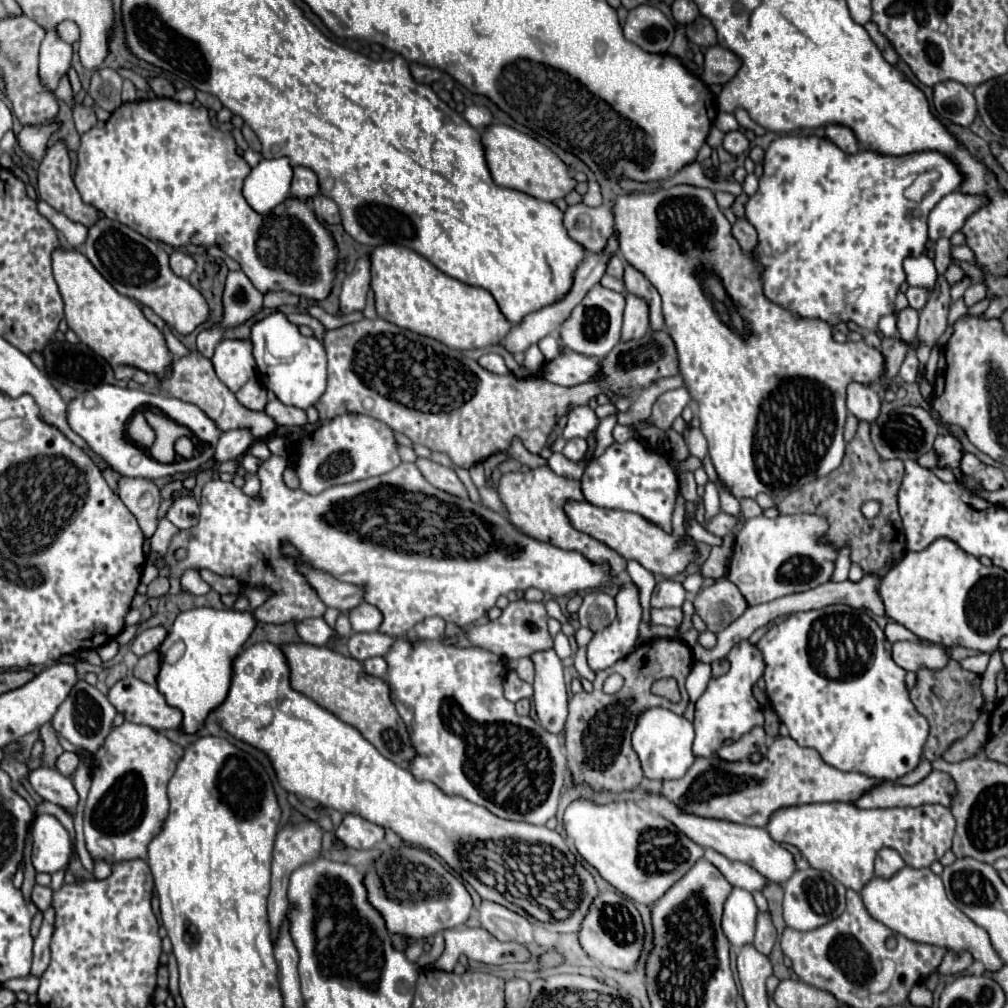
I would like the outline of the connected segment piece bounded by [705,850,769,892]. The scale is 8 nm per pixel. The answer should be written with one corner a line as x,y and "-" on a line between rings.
705,850
705,858
719,868
719,872
727,878
731,886
739,886
749,892
761,892
769,884
769,880
761,876
753,866
743,862
733,862
715,850

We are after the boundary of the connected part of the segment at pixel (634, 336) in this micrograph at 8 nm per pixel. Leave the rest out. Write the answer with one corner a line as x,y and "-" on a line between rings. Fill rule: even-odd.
627,296
627,306
625,306
625,322
623,322
623,334
621,340
639,340
647,334
649,330
649,320
647,320
647,304
639,300
637,296

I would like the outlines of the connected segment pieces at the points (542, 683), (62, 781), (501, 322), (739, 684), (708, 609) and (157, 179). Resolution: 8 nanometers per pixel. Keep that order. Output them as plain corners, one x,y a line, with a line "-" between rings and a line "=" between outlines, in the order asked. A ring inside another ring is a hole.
553,648
533,652
529,656
535,664
535,708
539,722
547,732
559,734
567,720
567,690
563,678
563,664
=
37,768
37,770
29,772
29,778
31,778
35,792
43,800
53,802
57,806
63,806
67,810
77,808
79,794
77,794
71,778
59,774
57,770
51,770
51,768
=
377,246
371,252
371,276
377,314
383,320
439,340
449,348
471,350
495,346
501,344
503,336
511,330
511,322
503,316
489,290
469,286
443,274
427,258
405,246
=
743,640
735,648
731,648
727,660
731,662
731,670
725,676
711,678
707,690
695,702
695,720
693,720
695,739
692,750
696,757
712,756
725,740
739,740
751,728
763,726
763,714
751,692
753,684
763,676
765,670
761,650
749,640
=
719,578
713,586
703,588
695,596
693,606
711,632
721,632
747,610
747,602
739,588
735,588
727,578
=
155,98
155,100
141,100
141,102
129,102
129,104
123,104
119,106
111,118
101,126
101,128
91,128
89,132
85,132
81,136
81,146
77,150
77,172
75,172
75,186
83,198
85,204
91,204
95,206
97,210
101,210
103,216
111,218
111,220
119,220
121,224
127,224
129,228
133,228
135,232
151,238
151,240
159,240
159,242
165,242
173,248
181,248
181,246
187,246
187,244
201,244
201,246
217,246
221,248
227,256
231,256
233,260
237,260
241,264
241,270
249,276
249,280
255,284
255,288
261,292
261,294
267,294
267,292
277,292
277,290
285,290
289,294
295,294
295,296
303,296
307,300
313,300
313,302
321,302
325,300
333,286
335,286
335,268
337,268
337,262
339,262
339,250
337,250
337,244
333,240
333,234
317,220
315,212
307,206
307,202
301,202
301,200
295,200
295,198
285,198
275,210
267,212
267,214
257,214
249,204
247,200
243,198
243,180
247,178
247,174
251,172
251,166
235,152
235,140
231,134
227,132
219,132
211,126
209,122
209,116
207,116
207,108
195,108
193,104
181,104
181,102
175,102
171,98

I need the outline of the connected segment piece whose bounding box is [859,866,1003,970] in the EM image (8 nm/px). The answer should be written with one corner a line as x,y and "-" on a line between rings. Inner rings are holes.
905,866
891,878
875,876
861,888
859,894
867,912
875,920
883,922
887,928
903,934
913,942
945,946
953,952
959,952
959,948
967,948
967,952
971,952
975,960
981,960
987,970
999,970
1003,966
1003,960
993,950
987,932
973,920
969,920
955,904
951,904
945,894
943,880
933,874
931,868

